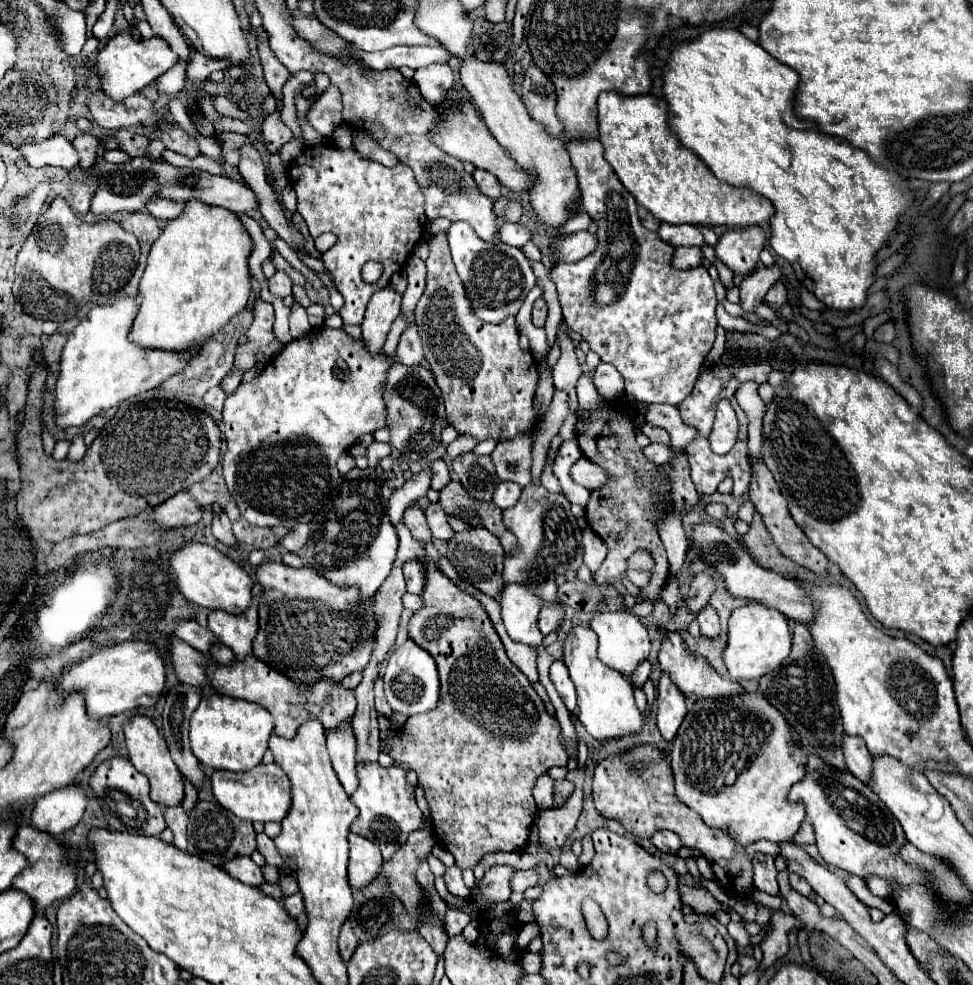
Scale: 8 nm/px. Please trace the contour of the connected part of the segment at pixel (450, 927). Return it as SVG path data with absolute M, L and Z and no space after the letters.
M448 909L446 913L446 931L450 937L462 933L462 929L472 921L472 917L466 911L460 909Z

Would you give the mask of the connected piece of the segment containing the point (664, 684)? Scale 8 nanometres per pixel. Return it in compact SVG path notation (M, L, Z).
M662 671L658 683L658 729L664 741L672 741L682 719L686 715L686 705L680 689L670 681L670 675Z

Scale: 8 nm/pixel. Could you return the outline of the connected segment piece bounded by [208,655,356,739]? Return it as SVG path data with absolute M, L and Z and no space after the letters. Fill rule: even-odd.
M252 655L246 657L244 661L236 659L230 667L214 661L208 667L208 679L212 681L212 687L218 693L246 699L246 701L258 703L264 709L268 709L274 717L276 735L286 737L286 739L290 739L296 733L298 725L302 725L302 721L306 721L308 717L322 721L324 729L330 731L330 729L336 729L340 723L350 721L356 711L354 693L346 689L342 683L318 681L314 689L298 689L298 685L294 685L290 677L282 677L282 673L276 673L276 669L270 669L270 665L264 665L264 661L258 661L258 657L252 657Z

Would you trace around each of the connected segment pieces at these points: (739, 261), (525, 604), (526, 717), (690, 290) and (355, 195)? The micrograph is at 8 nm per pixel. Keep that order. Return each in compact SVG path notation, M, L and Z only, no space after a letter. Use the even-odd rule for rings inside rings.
M760 225L746 229L728 229L716 243L716 255L734 271L748 275L756 269L758 255L764 249L766 235Z
M508 583L502 591L500 605L508 635L518 643L538 647L544 639L538 629L538 613L544 605L542 599L534 597L522 583Z
M426 563L426 587L424 587L424 593L422 593L422 599L424 599L424 607L420 611L414 613L414 617L410 619L410 637L422 647L426 649L428 653L432 653L432 657L436 659L436 665L438 665L438 671L440 671L440 701L436 705L434 711L430 713L422 713L422 715L416 715L416 717L408 717L408 721L404 723L402 729L396 731L394 737L388 737L382 741L382 753L388 753L394 761L400 761L404 765L408 765L412 771L416 771L418 775L418 785L424 789L424 797L430 805L430 813L432 813L432 829L434 829L434 835L438 839L440 845L444 845L456 859L456 865L460 869L472 869L476 867L484 855L488 853L498 853L498 851L520 851L526 843L528 843L528 833L530 833L530 827L536 819L536 813L538 813L538 807L534 803L534 797L532 797L532 787L538 779L538 775L546 773L550 767L554 765L566 765L568 763L568 755L560 743L560 725L556 721L556 717L552 717L546 709L544 709L544 703L542 699L538 697L538 693L534 691L532 683L526 679L526 675L508 659L506 651L504 651L504 645L498 637L498 633L494 631L486 611L482 609L480 601L468 593L464 593L456 583L452 583L436 565L432 563Z
M598 139L594 141L566 141L570 161L578 173L578 187L582 193L582 209L588 211L598 225L598 247L594 253L576 263L556 263L550 271L558 289L566 325L580 333L590 349L600 355L602 361L612 363L626 383L626 393L640 403L668 403L680 405L694 389L700 375L704 357L712 349L716 339L716 293L714 281L704 265L678 271L670 265L674 247L658 237L656 231L648 231L638 215L634 197L620 185L618 175L604 159L604 149Z
M326 139L316 147L304 149L304 153L290 163L290 183L298 193L298 213L304 217L310 235L318 237L326 231L338 235L336 245L330 251L326 251L326 269L332 273L334 285L340 295L360 295L360 303L368 303L374 291L386 287L390 277L396 271L400 271L400 257L404 265L408 255L414 251L416 243L422 239L426 225L424 195L408 165L398 163L396 167L388 169L372 159L362 157L356 149L336 149L336 145ZM366 261L382 263L384 273L378 279L378 283L362 281L360 271Z

